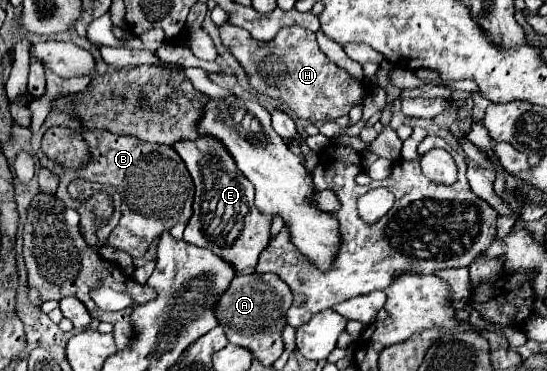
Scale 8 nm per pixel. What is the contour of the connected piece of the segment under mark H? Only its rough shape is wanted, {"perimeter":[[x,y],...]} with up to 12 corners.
{"perimeter":[[218,26],[250,86],[298,118],[346,116],[364,84],[300,26]]}

